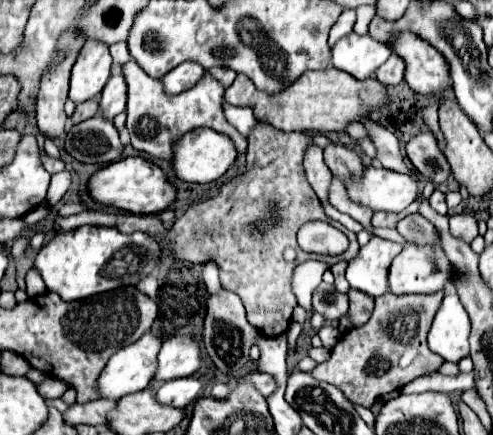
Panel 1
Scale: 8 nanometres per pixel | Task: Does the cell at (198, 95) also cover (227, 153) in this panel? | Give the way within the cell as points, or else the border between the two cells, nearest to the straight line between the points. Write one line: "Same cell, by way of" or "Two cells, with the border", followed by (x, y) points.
Two cells, with the border (172, 161), (174, 158), (174, 147), (181, 141), (181, 138), (185, 134), (202, 127), (207, 127), (230, 136), (239, 154)

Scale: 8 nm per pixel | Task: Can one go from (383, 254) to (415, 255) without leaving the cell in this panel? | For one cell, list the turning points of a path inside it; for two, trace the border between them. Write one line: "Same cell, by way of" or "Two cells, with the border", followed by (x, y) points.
Two cells, with the border (388, 293), (388, 271), (391, 267), (392, 261), (395, 259), (395, 256), (397, 256), (397, 254), (400, 254), (400, 251), (404, 248), (404, 245)

